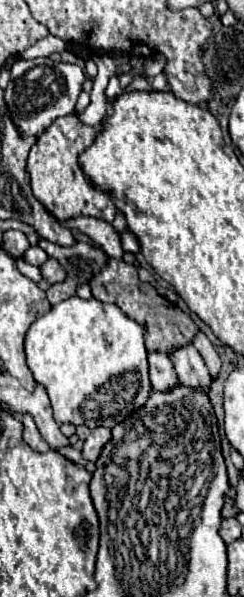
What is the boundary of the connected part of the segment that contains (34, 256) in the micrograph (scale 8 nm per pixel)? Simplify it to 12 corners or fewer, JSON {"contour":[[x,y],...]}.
{"contour":[[30,247],[20,259],[42,265],[48,255],[40,247]]}

